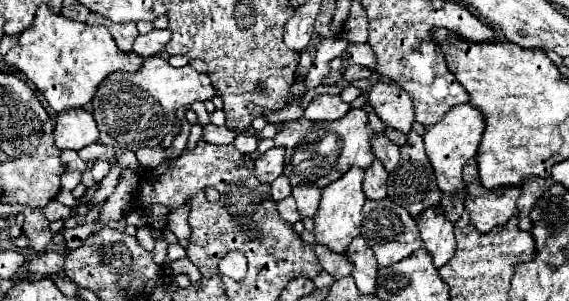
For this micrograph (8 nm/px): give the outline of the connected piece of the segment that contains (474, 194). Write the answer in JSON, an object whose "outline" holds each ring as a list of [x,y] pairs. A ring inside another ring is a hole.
{"outline":[[[471,159],[465,163],[463,167],[463,179],[467,179],[467,197],[465,197],[465,209],[469,211],[471,215],[471,223],[479,229],[479,233],[489,233],[493,227],[501,227],[509,221],[509,217],[517,215],[517,209],[515,209],[515,201],[519,197],[519,187],[497,187],[497,189],[485,189],[481,187],[479,183],[475,183],[477,179],[477,161]]]}

